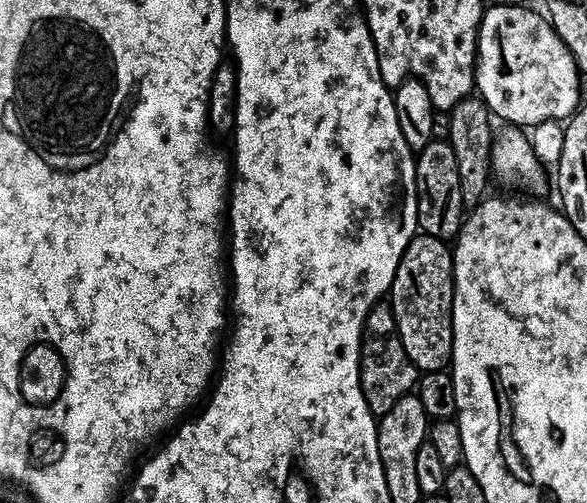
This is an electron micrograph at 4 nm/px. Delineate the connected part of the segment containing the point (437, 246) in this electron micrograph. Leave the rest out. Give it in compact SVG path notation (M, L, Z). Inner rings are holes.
M421 232L408 244L390 285L388 305L392 308L404 352L420 372L446 370L452 352L452 300L454 299L454 256L443 239Z

